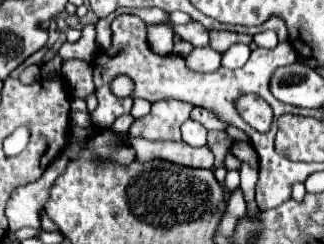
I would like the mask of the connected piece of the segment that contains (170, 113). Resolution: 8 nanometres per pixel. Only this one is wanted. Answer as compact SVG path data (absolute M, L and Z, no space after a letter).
M160 100L152 104L152 112L134 124L128 130L128 138L146 138L146 140L174 140L180 142L180 126L190 118L192 104L180 100Z

